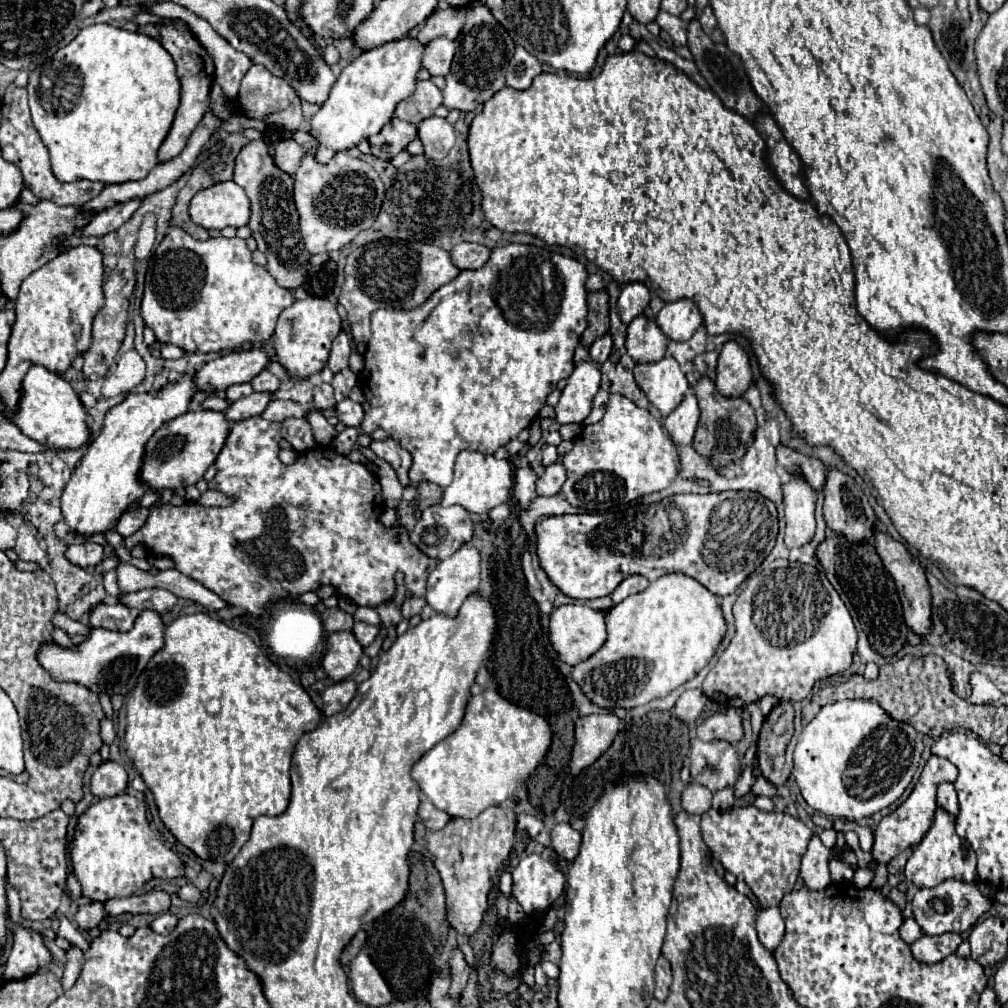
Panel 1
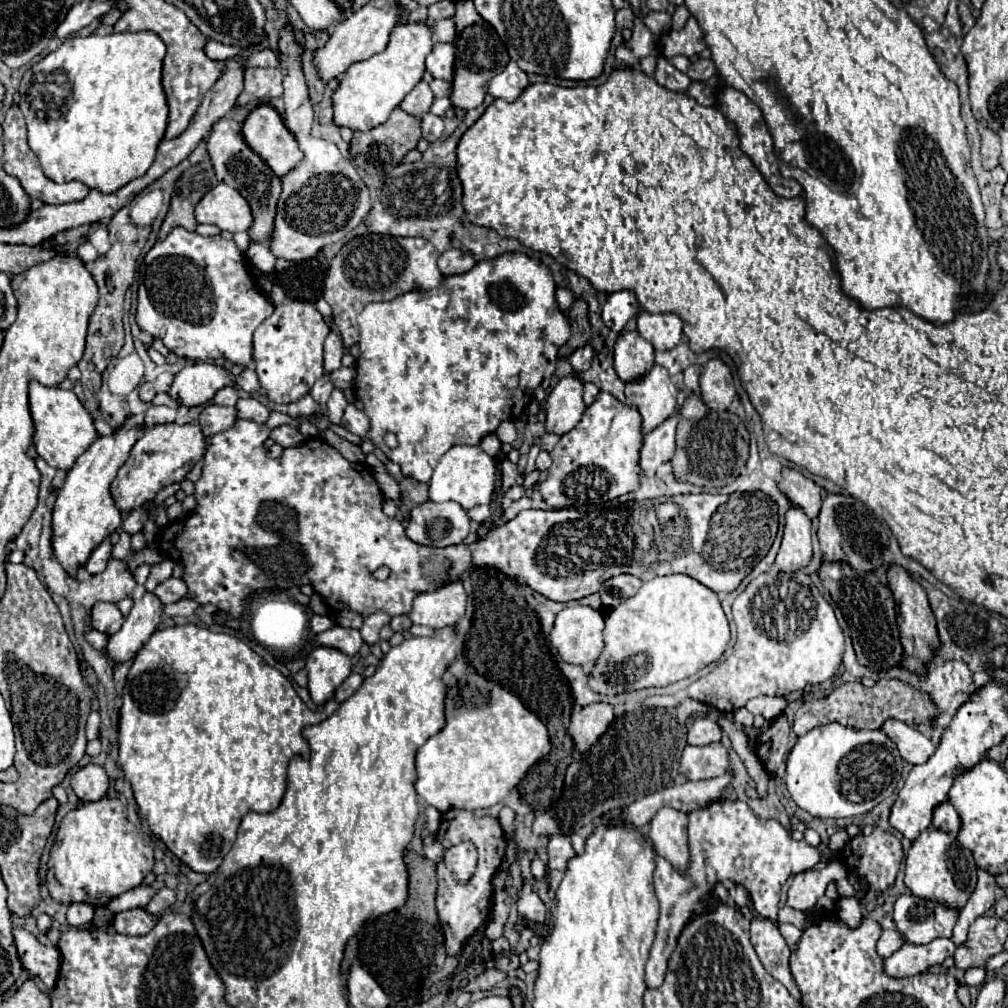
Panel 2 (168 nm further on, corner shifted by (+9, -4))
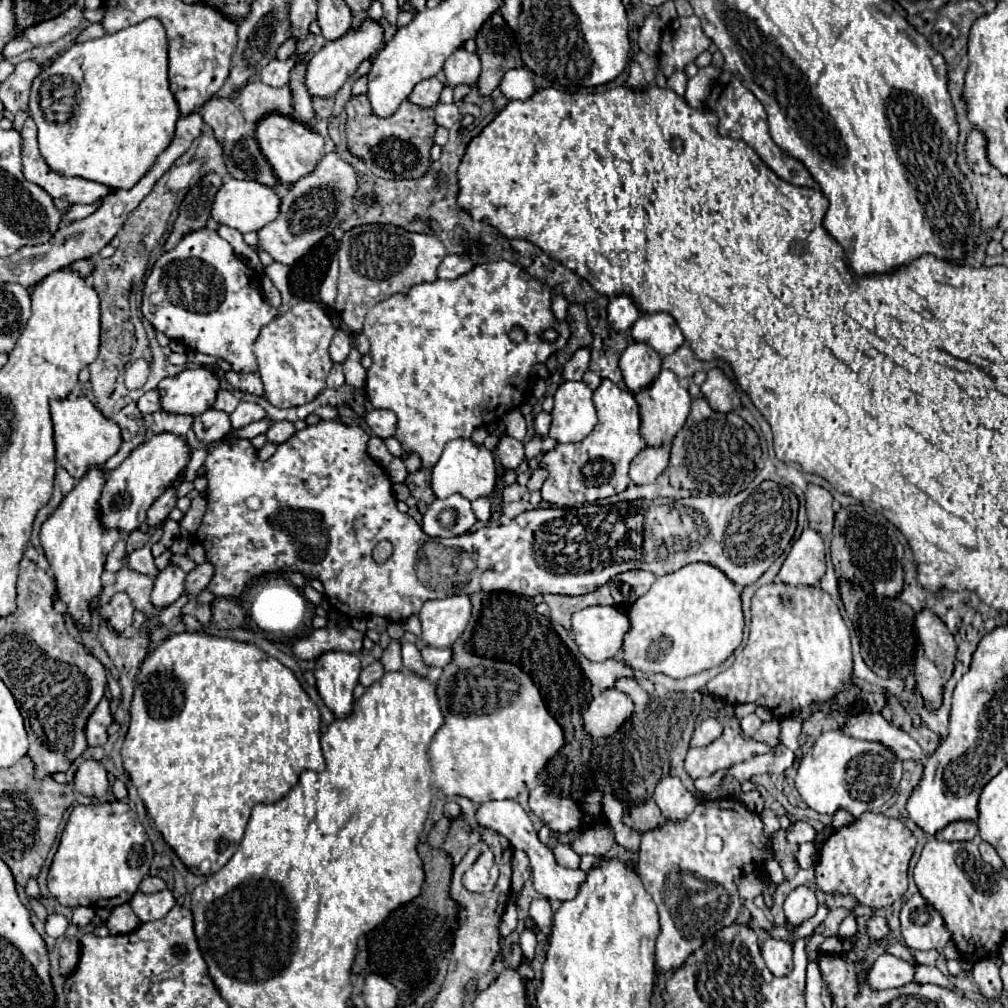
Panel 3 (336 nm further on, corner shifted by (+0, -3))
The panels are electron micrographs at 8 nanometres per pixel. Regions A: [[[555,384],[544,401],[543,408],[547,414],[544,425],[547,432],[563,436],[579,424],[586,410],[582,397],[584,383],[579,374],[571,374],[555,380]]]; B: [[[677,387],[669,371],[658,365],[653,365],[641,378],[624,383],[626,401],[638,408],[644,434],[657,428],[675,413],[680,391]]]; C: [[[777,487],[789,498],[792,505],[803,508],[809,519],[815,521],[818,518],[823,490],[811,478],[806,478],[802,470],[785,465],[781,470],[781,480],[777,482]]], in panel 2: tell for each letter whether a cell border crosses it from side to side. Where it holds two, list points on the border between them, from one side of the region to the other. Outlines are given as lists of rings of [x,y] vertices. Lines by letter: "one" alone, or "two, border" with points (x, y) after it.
A: one
B: one
C: one

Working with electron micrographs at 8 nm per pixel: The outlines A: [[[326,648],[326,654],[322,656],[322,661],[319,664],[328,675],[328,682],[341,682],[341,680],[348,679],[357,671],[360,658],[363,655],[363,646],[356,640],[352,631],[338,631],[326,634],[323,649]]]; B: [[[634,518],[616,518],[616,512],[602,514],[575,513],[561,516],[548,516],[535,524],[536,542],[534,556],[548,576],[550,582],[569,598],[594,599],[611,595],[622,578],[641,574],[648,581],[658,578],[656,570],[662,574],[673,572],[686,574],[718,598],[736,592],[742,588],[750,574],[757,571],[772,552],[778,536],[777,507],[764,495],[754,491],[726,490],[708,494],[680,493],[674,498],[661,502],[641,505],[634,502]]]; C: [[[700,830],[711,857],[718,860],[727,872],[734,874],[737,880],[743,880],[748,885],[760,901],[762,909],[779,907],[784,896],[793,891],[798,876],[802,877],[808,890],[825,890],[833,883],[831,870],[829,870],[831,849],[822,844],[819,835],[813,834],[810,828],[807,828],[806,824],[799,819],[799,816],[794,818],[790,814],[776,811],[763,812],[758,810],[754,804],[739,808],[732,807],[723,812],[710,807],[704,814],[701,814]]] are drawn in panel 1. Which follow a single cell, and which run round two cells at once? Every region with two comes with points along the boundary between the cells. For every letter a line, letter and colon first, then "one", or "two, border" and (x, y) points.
A: one
B: one
C: two, border (814, 834), (809, 839), (806, 851), (800, 860), (799, 875)

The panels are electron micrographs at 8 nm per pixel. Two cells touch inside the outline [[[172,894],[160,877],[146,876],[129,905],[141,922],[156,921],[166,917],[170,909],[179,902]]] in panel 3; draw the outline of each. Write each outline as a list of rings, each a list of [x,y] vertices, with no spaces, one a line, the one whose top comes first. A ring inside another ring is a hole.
[[[146,876],[144,880],[141,881],[139,885],[139,890],[142,893],[156,893],[157,891],[162,891],[166,888],[166,882],[164,882],[160,877]]]
[[[167,888],[156,893],[142,893],[139,890],[132,897],[129,905],[141,922],[156,921],[166,917],[170,909],[179,902],[172,894],[173,892]]]

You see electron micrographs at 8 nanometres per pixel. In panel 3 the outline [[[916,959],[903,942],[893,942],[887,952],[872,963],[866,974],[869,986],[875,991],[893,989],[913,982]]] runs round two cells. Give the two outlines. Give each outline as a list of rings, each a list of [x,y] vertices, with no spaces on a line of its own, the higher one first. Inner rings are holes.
[[[893,942],[887,947],[887,952],[891,955],[895,955],[899,959],[904,959],[904,961],[911,962],[911,965],[916,965],[916,959],[911,955],[909,947],[903,942]]]
[[[885,952],[872,963],[867,971],[866,980],[875,991],[902,987],[913,982],[915,966]]]

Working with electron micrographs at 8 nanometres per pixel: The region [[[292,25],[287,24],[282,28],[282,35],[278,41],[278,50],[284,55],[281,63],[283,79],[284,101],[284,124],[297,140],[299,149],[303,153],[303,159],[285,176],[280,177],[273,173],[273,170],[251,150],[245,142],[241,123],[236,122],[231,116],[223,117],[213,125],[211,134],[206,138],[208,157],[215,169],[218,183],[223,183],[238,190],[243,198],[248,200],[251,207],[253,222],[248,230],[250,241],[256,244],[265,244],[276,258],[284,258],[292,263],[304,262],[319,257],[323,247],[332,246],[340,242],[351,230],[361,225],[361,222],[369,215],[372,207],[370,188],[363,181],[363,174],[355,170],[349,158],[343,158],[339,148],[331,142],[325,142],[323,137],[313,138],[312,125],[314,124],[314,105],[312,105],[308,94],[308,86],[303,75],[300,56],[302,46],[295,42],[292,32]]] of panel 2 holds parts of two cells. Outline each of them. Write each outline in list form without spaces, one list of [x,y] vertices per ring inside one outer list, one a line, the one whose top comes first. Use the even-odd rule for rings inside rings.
[[[292,25],[282,28],[278,50],[284,55],[281,63],[283,79],[284,124],[297,140],[303,159],[281,177],[282,192],[277,201],[275,226],[268,248],[276,258],[292,263],[319,257],[323,247],[340,242],[351,230],[361,225],[372,207],[370,188],[363,181],[363,174],[355,170],[349,158],[343,158],[339,148],[323,137],[313,138],[314,105],[308,94],[300,56],[302,46],[295,42]]]
[[[231,116],[223,117],[216,122],[211,134],[206,138],[208,157],[211,157],[218,183],[235,188],[248,200],[253,218],[248,230],[250,241],[269,246],[274,232],[277,201],[282,192],[282,180],[258,154],[255,154],[254,150],[251,150],[249,144],[245,142],[241,126],[241,123],[236,122]]]

